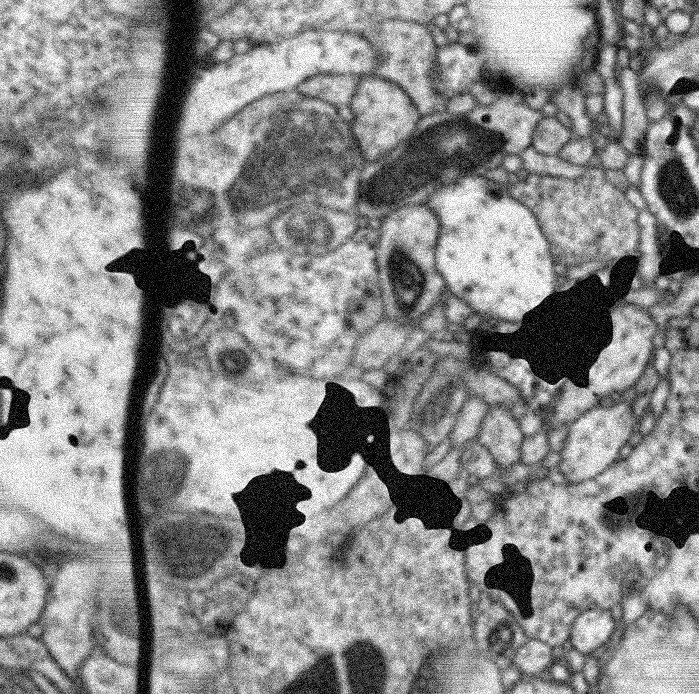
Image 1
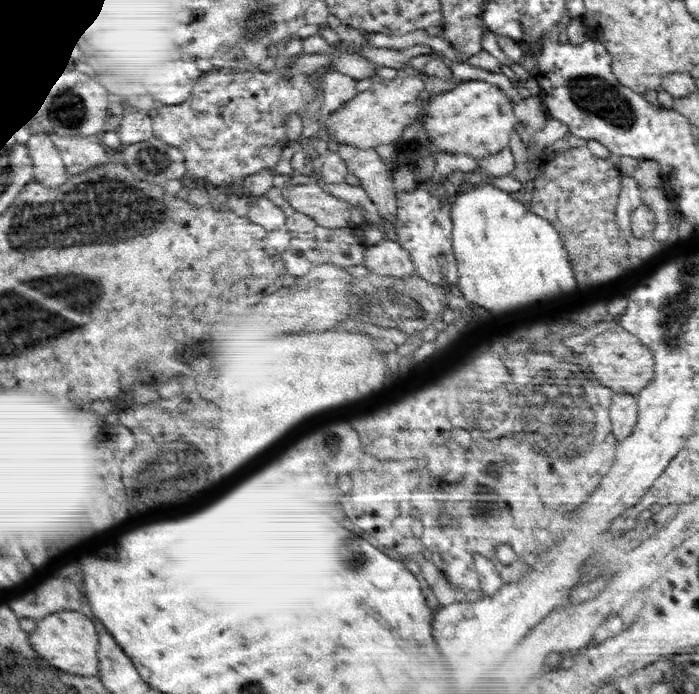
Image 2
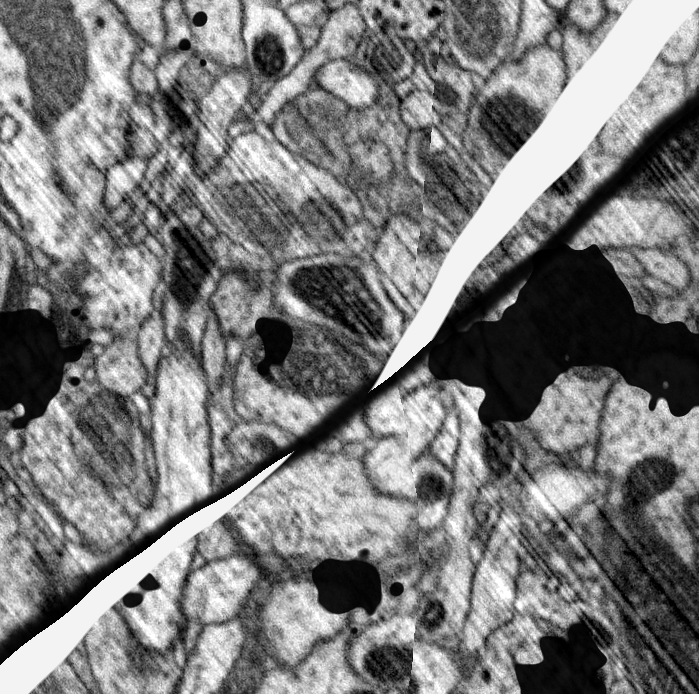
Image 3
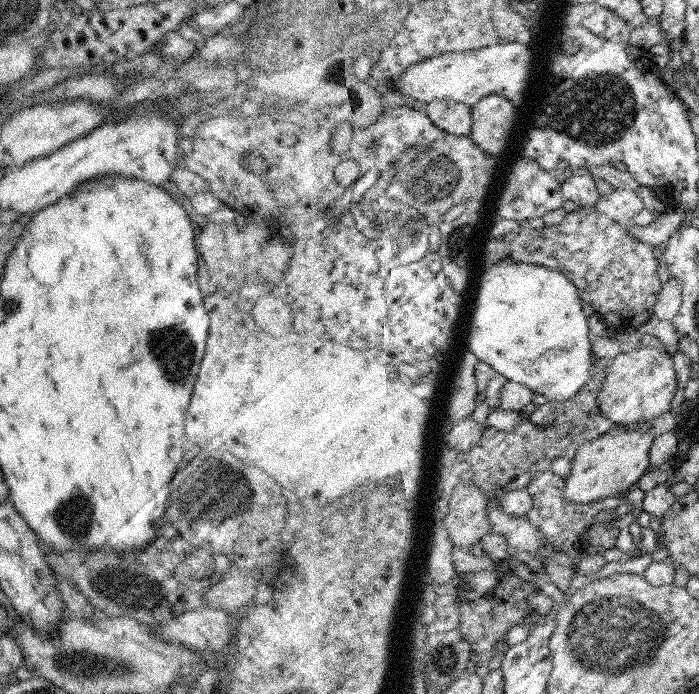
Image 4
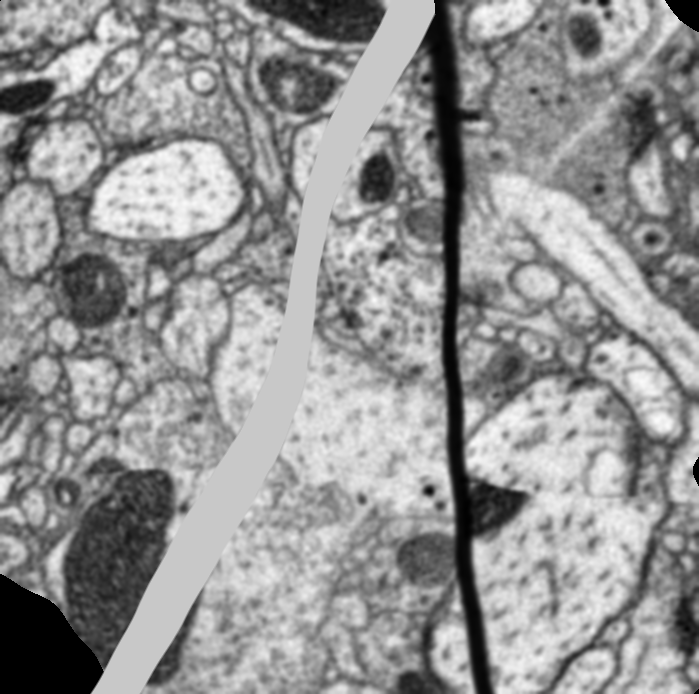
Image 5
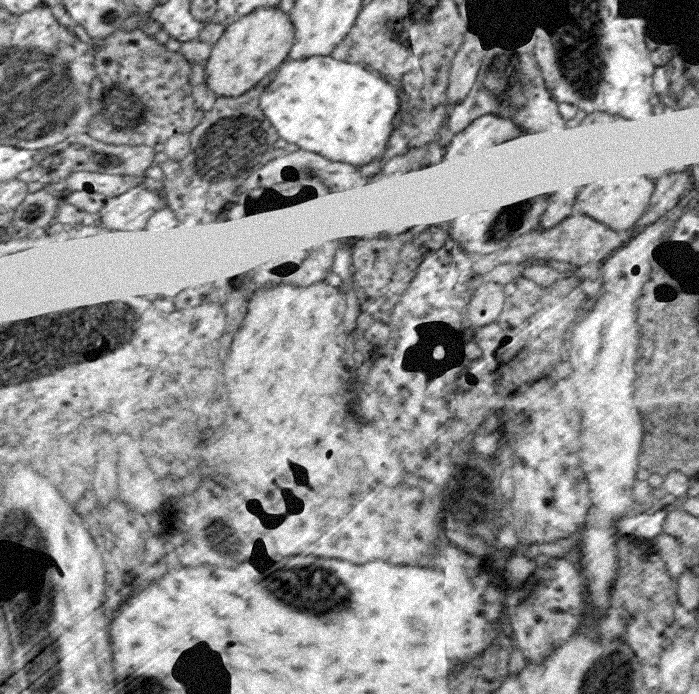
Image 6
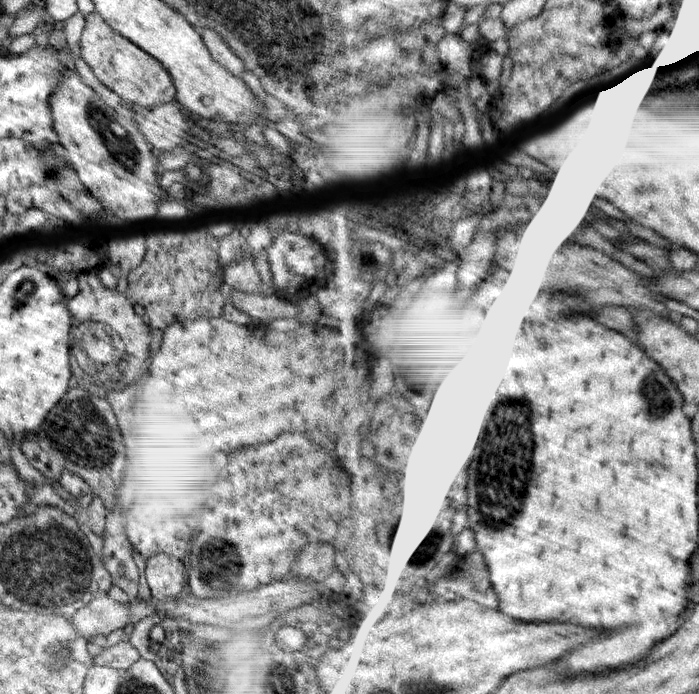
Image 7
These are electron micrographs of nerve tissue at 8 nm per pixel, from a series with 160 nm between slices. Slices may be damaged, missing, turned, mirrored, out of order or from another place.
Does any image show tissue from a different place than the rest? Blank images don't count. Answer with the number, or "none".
3

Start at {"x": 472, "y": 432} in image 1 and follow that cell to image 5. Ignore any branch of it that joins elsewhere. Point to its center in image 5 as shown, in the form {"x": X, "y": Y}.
{"x": 222, "y": 247}

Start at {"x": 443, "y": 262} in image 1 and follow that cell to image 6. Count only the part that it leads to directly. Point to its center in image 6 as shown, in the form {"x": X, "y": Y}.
{"x": 335, "y": 108}

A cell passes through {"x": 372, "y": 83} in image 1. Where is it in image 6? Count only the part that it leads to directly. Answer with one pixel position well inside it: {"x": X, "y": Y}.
{"x": 616, "y": 194}

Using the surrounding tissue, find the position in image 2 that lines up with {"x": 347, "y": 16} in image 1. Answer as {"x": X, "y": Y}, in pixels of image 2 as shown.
{"x": 697, "y": 421}

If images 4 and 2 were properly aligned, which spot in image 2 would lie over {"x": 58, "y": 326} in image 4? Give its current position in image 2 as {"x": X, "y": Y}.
{"x": 251, "y": 643}

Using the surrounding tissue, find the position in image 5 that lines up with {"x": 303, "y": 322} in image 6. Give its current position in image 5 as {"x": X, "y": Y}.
{"x": 248, "y": 334}

